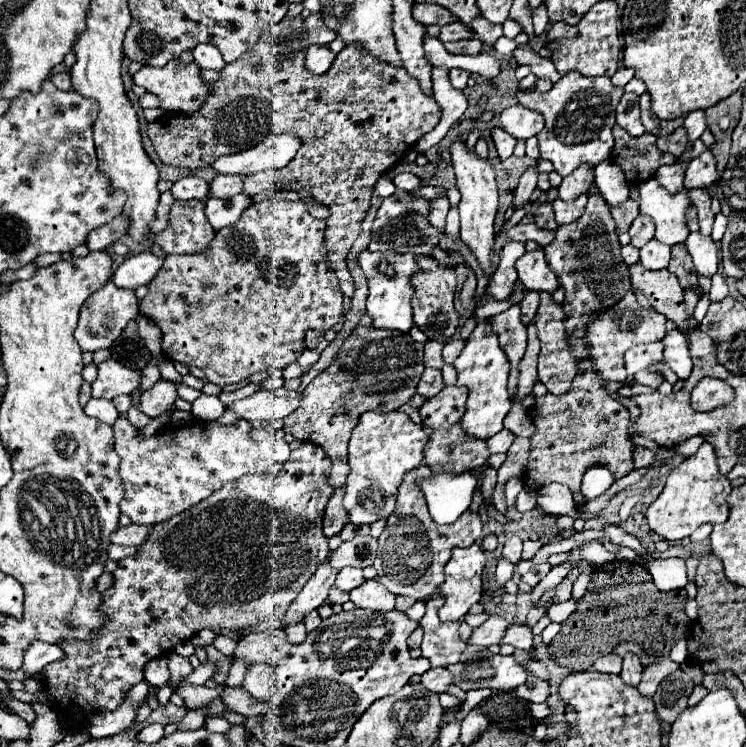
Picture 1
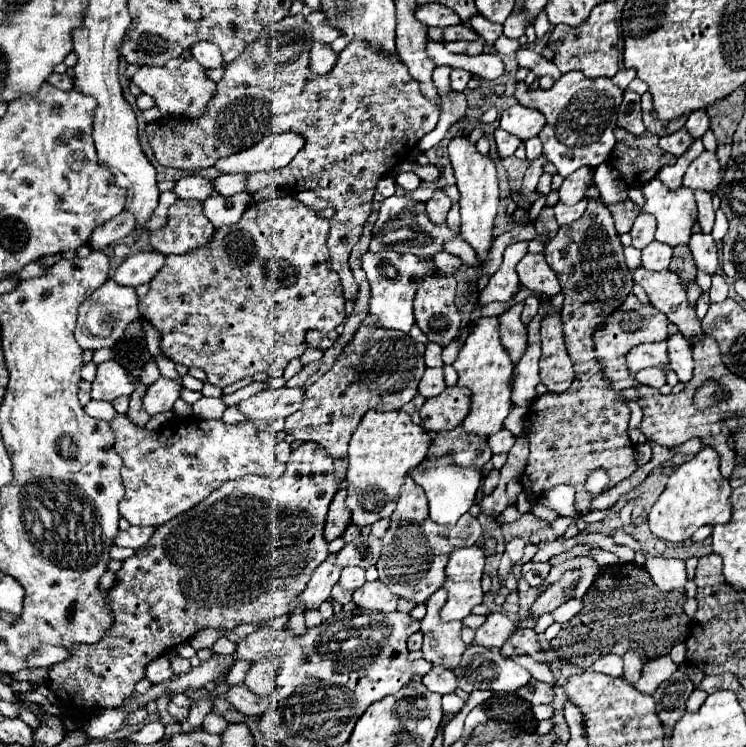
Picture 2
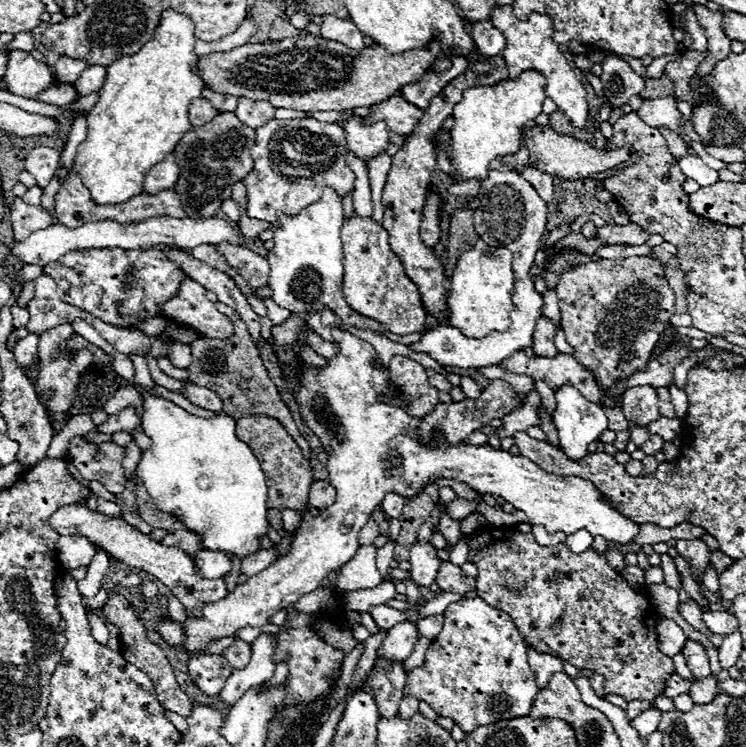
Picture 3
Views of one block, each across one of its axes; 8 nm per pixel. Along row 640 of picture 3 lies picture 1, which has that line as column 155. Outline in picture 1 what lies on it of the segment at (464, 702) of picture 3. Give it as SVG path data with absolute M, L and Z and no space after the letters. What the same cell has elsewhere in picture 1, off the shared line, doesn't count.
M122 416L112 424L114 438L116 438L116 454L122 458L120 464L120 476L124 482L124 498L120 502L120 512L126 514L132 524L142 526L154 526L160 522L170 520L172 516L184 512L186 508L198 504L200 500L208 498L212 492L216 492L222 484L238 480L244 474L278 474L282 470L282 464L266 458L258 446L256 440L252 440L252 424L248 420L238 420L234 424L218 424L218 422L190 422L186 426L174 426L168 424L166 428L158 430L154 436L140 436L138 428L132 428L132 424Z

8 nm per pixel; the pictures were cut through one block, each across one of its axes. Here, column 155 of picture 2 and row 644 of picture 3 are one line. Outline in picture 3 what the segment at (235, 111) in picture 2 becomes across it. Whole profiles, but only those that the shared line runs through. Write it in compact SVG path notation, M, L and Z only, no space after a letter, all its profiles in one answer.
M112 592L112 594L108 596L108 602L104 604L104 614L108 616L108 620L110 620L110 622L120 630L120 634L122 634L120 654L122 654L124 658L128 658L128 662L130 662L132 666L136 666L136 668L140 668L144 674L148 674L148 678L150 678L152 684L154 684L154 694L156 694L156 698L160 700L160 704L162 704L166 710L176 712L176 714L180 714L180 716L184 716L184 718L186 718L188 714L192 714L192 704L190 704L188 696L180 690L180 686L178 686L178 682L176 682L176 676L174 676L174 672L172 672L170 662L168 662L166 656L162 654L160 646L156 646L154 642L150 642L150 640L146 638L146 628L142 626L142 620L136 616L136 612L126 604L126 600L124 600L118 592Z

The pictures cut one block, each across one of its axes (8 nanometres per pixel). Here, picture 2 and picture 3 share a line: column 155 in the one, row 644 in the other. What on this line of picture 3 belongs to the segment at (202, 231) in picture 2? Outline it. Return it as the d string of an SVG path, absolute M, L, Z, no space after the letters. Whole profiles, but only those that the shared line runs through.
M236 638L232 642L232 646L224 650L224 658L228 658L228 662L230 662L230 666L234 670L242 670L250 662L250 652L252 652L250 644L242 642L240 638Z

